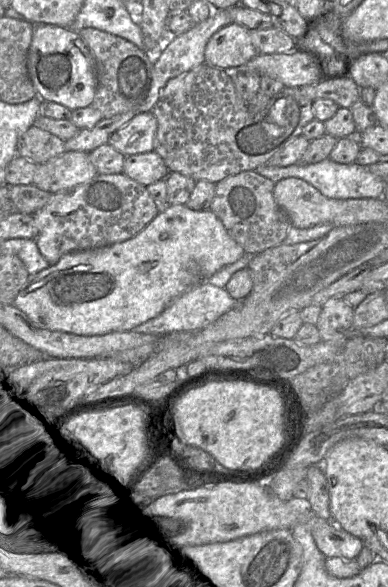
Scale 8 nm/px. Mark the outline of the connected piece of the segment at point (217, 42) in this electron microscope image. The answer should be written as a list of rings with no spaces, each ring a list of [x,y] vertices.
[[[237,23],[219,29],[205,47],[205,63],[229,72],[252,60],[258,53],[250,31]]]

